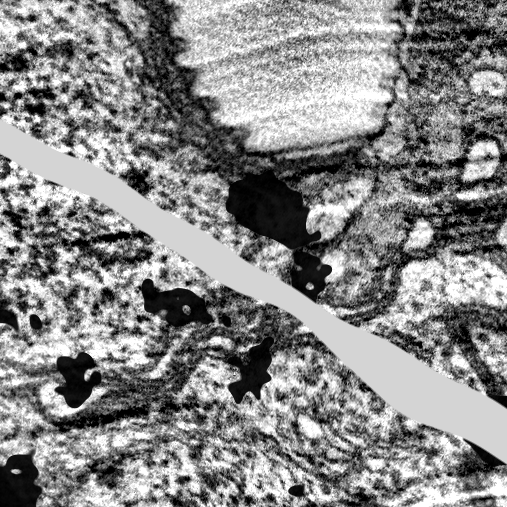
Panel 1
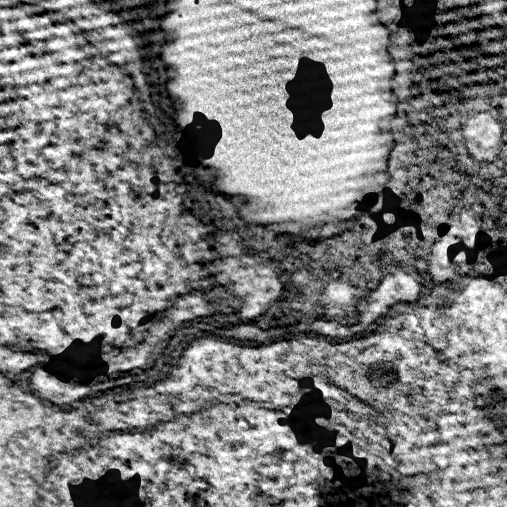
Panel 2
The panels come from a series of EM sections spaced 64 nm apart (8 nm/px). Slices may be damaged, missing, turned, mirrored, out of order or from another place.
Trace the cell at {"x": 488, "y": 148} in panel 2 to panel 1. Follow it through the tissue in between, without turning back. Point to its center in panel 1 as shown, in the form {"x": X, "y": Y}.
{"x": 484, "y": 82}

